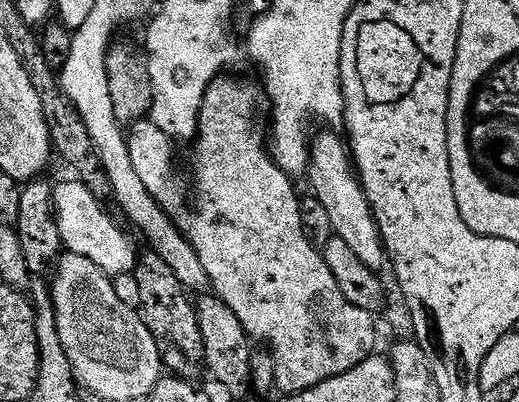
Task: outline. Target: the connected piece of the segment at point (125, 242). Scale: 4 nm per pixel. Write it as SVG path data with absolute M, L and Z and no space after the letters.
M56 183L52 200L56 206L56 220L65 252L94 261L109 277L135 272L138 250L132 239L104 212L105 204L96 198L85 183Z

